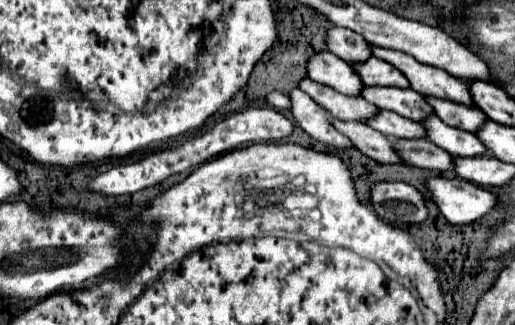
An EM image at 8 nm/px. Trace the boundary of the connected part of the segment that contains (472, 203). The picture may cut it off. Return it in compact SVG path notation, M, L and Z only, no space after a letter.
M429 178L427 186L441 214L451 224L471 224L483 218L495 204L497 196L463 178Z

